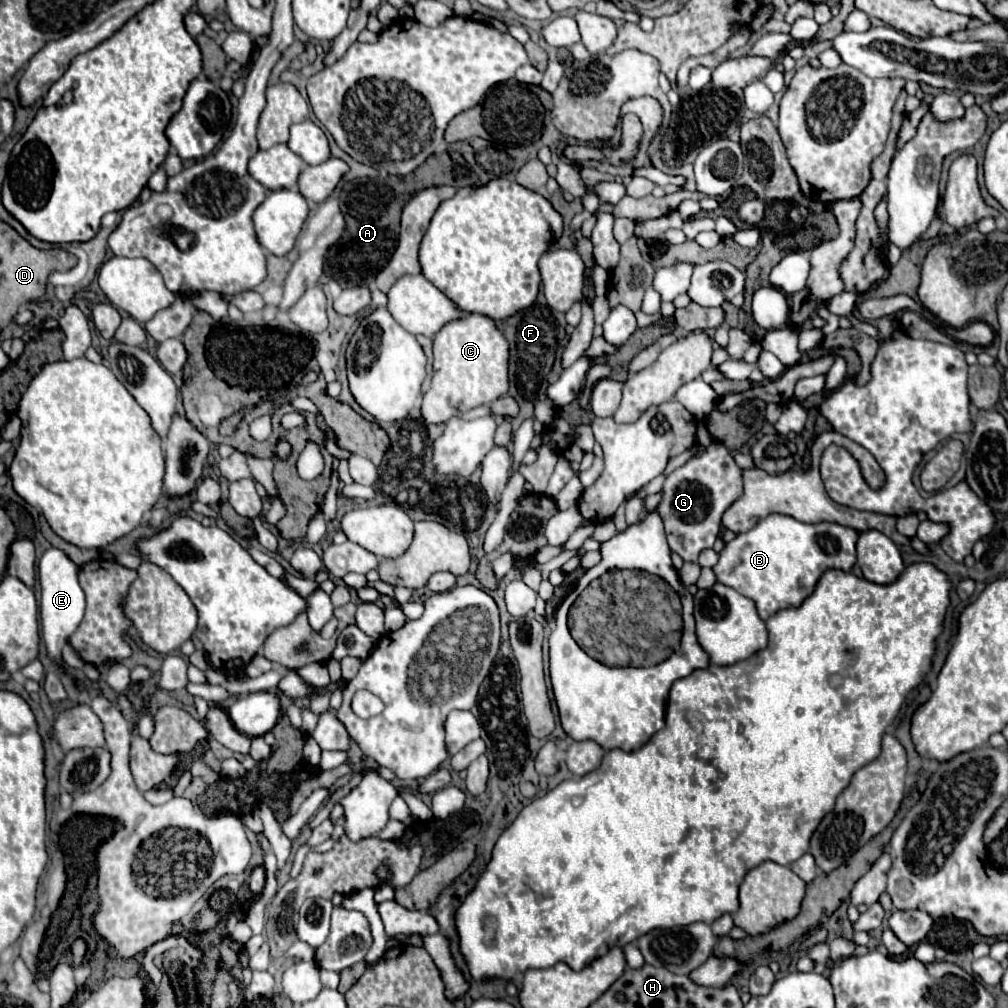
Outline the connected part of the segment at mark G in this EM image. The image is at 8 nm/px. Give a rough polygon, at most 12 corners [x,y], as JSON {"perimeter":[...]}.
{"perimeter":[[715,441],[675,469],[657,513],[671,551],[697,561],[741,497]]}

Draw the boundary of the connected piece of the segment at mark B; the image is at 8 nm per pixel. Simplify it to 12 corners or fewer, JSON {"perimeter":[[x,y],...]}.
{"perimeter":[[771,513],[719,553],[719,583],[765,621],[827,567],[851,571],[855,529]]}

